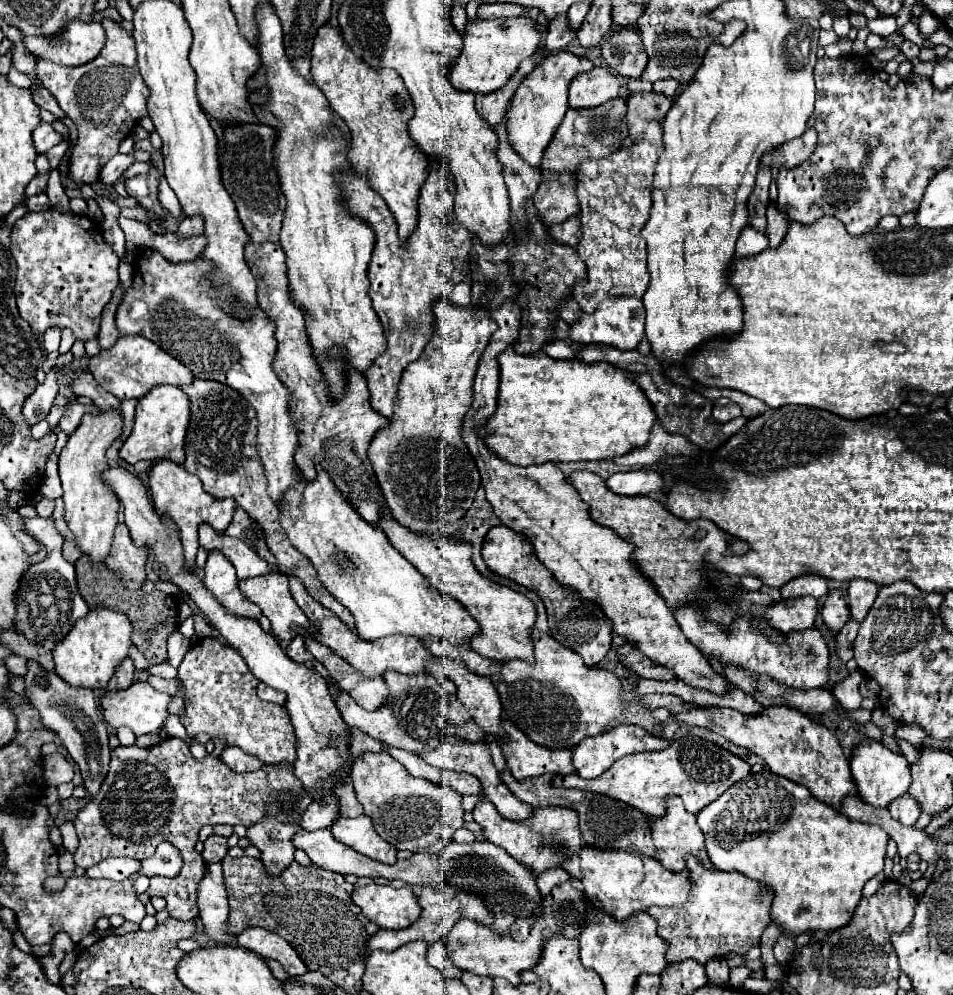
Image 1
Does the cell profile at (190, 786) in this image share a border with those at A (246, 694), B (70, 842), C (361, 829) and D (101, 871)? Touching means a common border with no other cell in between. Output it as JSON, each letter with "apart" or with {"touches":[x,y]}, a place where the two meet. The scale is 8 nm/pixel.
{"A":{"touches":[276,764]},"B":{"touches":[77,837]},"C":"apart","D":{"touches":[115,856]}}

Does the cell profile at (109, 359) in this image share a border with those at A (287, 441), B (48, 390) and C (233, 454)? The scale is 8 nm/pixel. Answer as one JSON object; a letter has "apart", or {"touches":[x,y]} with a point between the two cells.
{"A":{"touches":[162,349]},"B":"apart","C":{"touches":[188,384]}}

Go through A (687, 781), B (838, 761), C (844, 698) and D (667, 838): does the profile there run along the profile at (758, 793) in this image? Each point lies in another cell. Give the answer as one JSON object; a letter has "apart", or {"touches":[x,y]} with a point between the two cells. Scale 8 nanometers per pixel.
{"A":{"touches":[723,793]},"B":{"touches":[802,785]},"C":"apart","D":{"touches":[705,841]}}

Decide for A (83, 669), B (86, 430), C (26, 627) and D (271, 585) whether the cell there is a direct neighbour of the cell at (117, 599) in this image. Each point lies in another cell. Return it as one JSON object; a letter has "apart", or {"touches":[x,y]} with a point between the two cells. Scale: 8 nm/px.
{"A":{"touches":[121,613]},"B":{"touches":[91,560]},"C":{"touches":[78,589]},"D":"apart"}

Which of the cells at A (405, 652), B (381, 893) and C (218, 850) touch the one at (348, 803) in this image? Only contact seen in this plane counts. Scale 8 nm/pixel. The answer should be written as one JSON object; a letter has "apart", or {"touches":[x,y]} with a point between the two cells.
{"A":"apart","B":"apart","C":"apart"}

